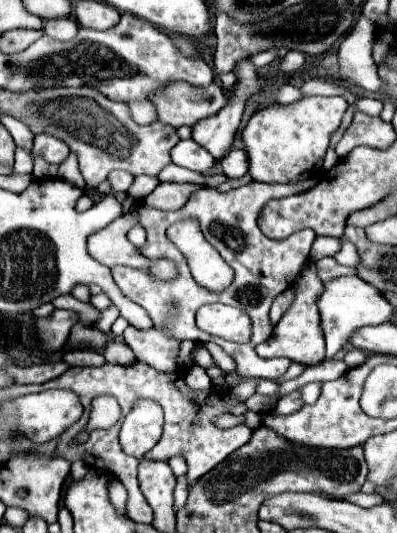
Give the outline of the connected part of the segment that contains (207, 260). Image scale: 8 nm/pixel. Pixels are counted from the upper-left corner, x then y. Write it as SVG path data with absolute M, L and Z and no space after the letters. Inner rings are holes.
M180 220L168 228L166 235L184 254L192 276L200 286L208 290L224 290L224 286L232 282L234 271L218 256L218 252L214 252L214 248L210 248L200 232L198 220Z

